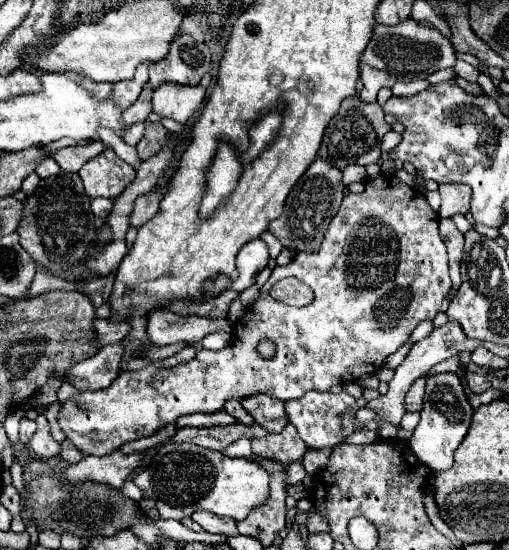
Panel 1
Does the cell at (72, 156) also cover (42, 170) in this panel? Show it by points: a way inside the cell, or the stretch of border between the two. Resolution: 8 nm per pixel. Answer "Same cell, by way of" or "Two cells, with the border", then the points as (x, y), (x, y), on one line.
Two cells, with the border (51, 157), (54, 158), (56, 164), (60, 166), (61, 171)

